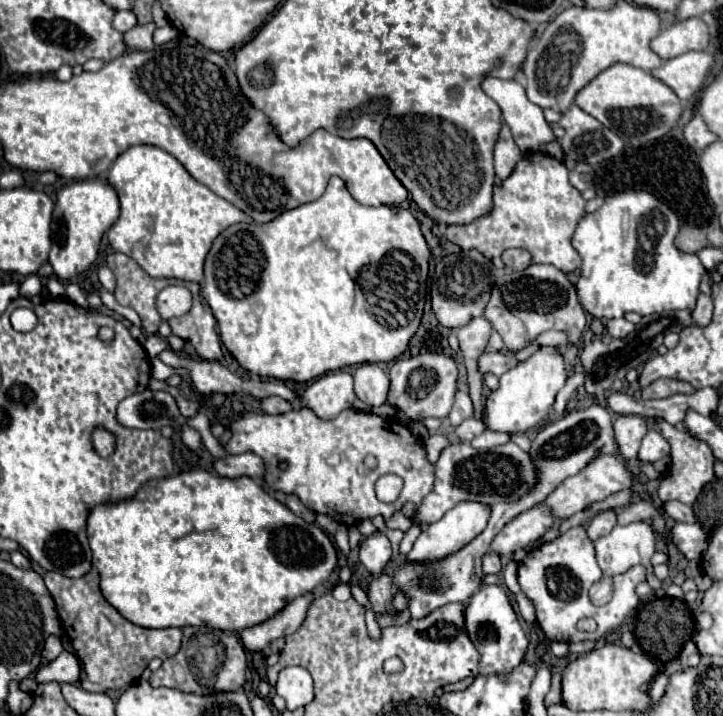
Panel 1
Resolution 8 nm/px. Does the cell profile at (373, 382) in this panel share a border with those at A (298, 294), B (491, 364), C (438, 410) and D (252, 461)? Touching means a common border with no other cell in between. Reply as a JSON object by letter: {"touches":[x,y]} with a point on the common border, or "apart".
{"A":{"touches":[368,363]},"B":"apart","C":{"touches":[389,384]},"D":"apart"}

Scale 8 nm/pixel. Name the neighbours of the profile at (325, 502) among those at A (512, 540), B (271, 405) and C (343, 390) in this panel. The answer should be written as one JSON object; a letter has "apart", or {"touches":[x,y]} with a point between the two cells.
{"A":"apart","B":{"touches":[278,413]},"C":{"touches":[326,419]}}

